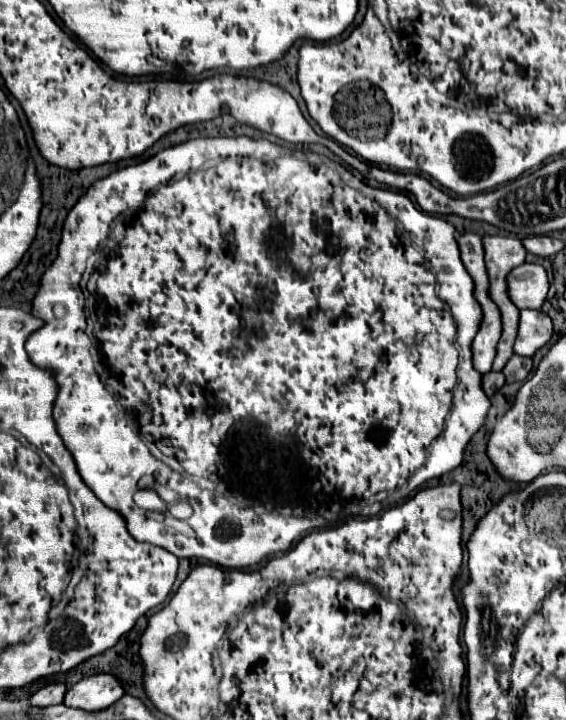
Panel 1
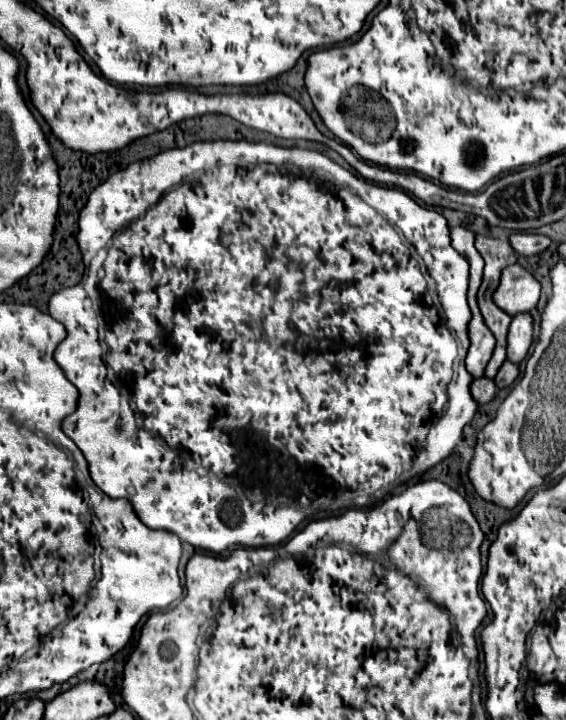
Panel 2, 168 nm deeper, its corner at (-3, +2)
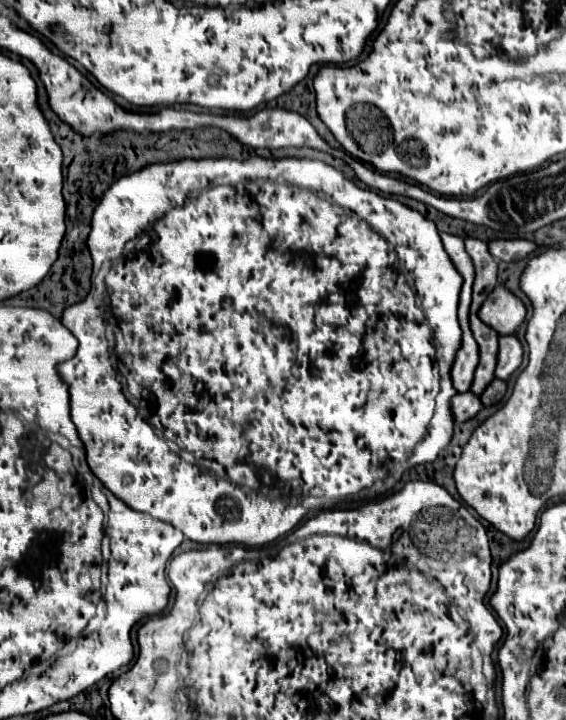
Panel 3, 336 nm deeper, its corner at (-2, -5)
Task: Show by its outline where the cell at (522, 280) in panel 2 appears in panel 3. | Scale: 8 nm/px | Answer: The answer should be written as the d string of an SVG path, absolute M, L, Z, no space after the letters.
M498 285L482 303L478 317L500 335L512 335L526 317L524 303L508 289Z

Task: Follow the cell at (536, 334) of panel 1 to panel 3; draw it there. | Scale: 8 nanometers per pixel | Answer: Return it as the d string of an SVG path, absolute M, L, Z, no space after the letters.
M504 335L498 339L498 363L494 377L506 381L522 363L522 345L514 335Z

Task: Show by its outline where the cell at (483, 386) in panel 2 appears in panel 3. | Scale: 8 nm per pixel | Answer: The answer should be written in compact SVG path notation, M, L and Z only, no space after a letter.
M470 391L454 395L454 399L450 403L452 403L450 409L454 411L454 421L456 423L464 423L464 421L472 419L482 409L480 399L476 395L470 395Z

